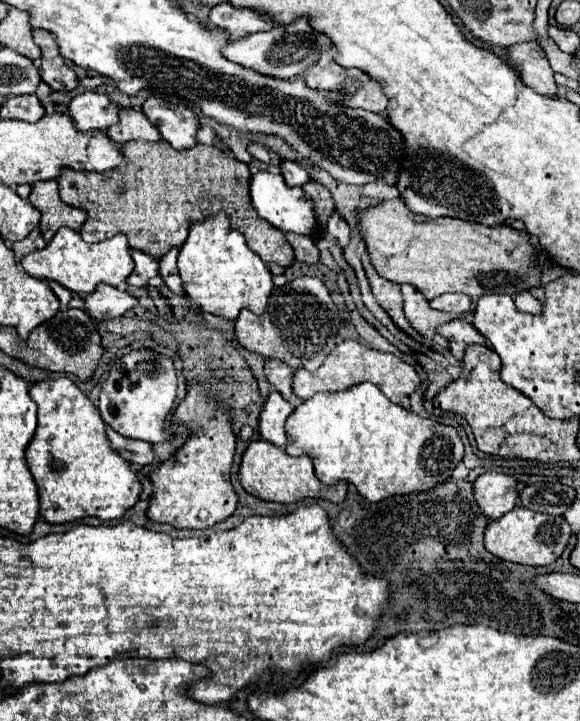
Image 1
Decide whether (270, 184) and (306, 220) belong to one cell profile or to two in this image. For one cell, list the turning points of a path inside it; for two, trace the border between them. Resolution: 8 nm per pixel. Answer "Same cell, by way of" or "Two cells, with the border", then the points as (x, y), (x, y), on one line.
Same cell, by way of (296, 215), (304, 222)

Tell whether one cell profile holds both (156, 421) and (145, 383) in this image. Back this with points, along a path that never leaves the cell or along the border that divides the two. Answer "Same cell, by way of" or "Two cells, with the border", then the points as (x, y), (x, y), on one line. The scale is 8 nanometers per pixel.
Same cell, by way of (151, 417), (150, 404)

